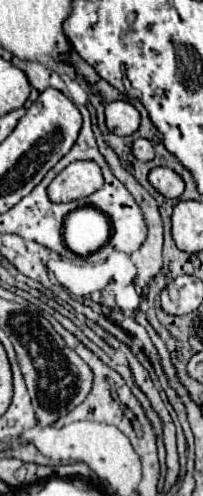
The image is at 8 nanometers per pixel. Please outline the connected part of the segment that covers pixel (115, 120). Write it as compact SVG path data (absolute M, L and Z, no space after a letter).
M114 101L106 105L106 125L114 135L132 135L140 127L140 113L128 101Z

